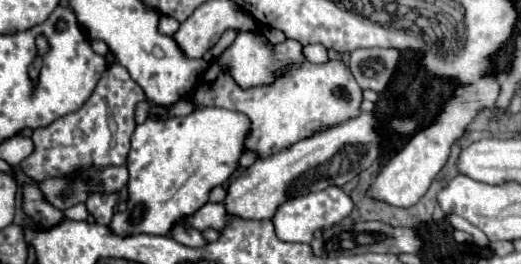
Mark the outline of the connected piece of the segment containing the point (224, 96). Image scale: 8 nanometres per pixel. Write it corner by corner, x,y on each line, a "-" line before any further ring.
215,60
199,78
189,102
197,104
197,110
205,106
215,106
245,114
251,120
249,134
243,142
245,152
255,152
259,158
269,158
271,154
277,154
321,130
357,118
361,114
363,90
355,82
347,66
333,60
323,66
301,62
291,64
283,70
279,68
271,84
251,88
241,88
233,80
229,68

